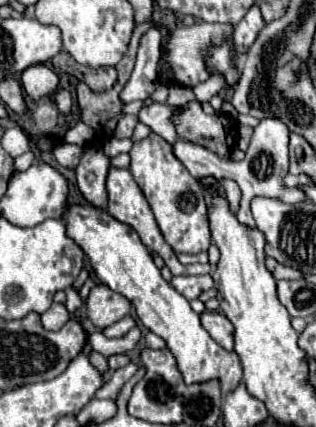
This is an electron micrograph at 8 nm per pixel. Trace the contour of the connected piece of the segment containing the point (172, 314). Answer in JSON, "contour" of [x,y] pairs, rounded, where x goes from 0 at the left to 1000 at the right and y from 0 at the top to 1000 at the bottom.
{"contour":[[[215,480],[203,494],[203,522],[209,550],[234,560],[278,597],[310,653],[354,681],[411,700],[443,752],[525,799],[589,897],[696,888],[703,920],[734,916],[759,897],[766,855],[753,831],[741,822],[715,822],[658,785],[658,775],[633,761],[633,738],[614,733],[601,710],[532,658],[513,653],[475,588],[411,527],[361,513],[335,489],[310,489],[297,480]]]}

